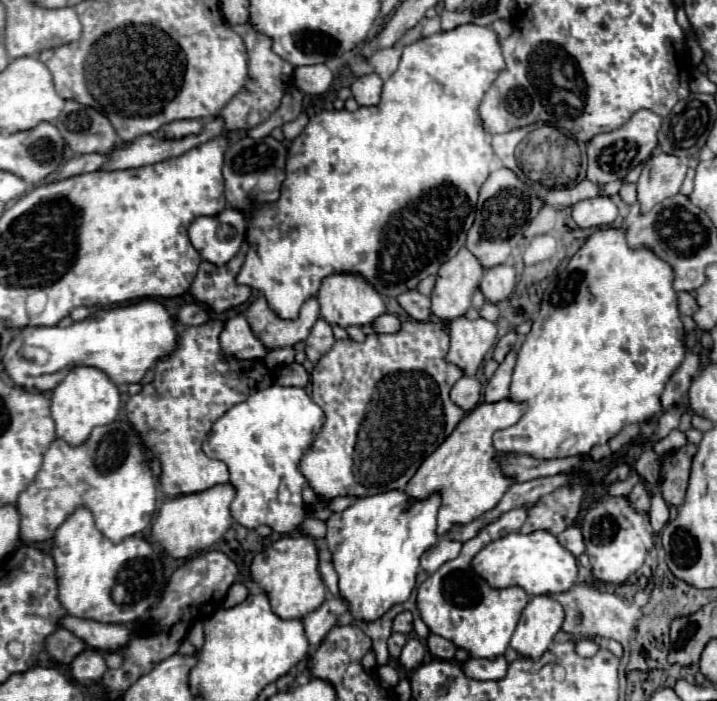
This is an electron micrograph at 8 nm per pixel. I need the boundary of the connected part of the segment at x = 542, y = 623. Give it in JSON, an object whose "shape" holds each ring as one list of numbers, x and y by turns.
{"shape":[[548,595,532,597,520,615,510,647,528,659,538,659,552,645,564,621,564,609]]}

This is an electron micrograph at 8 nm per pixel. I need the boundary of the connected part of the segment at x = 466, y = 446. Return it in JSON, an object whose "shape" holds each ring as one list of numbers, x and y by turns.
{"shape":[[510,399,478,405,458,423,454,433,430,457,426,457,416,475,408,481,404,493,414,501,424,501,434,493,440,493,442,507,438,513,438,537,446,535,454,525,466,525,498,505,512,481,502,477,500,469,494,463,496,451,492,447,492,435,498,429,514,425,522,413,524,405]]}

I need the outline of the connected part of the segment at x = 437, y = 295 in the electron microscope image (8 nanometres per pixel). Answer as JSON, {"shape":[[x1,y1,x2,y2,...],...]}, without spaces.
{"shape":[[462,247,450,261,442,263,432,289,432,315,442,321,462,317,472,305,472,295,478,287,478,279,484,275,478,259]]}

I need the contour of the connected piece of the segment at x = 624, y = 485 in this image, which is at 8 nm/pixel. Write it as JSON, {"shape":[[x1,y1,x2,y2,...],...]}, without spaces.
{"shape":[[632,465,632,475,630,475,626,481,614,483,608,493,610,493,610,495,626,495,626,493,632,491,632,487,634,487,638,481,640,481,640,475,636,473,636,465]]}

